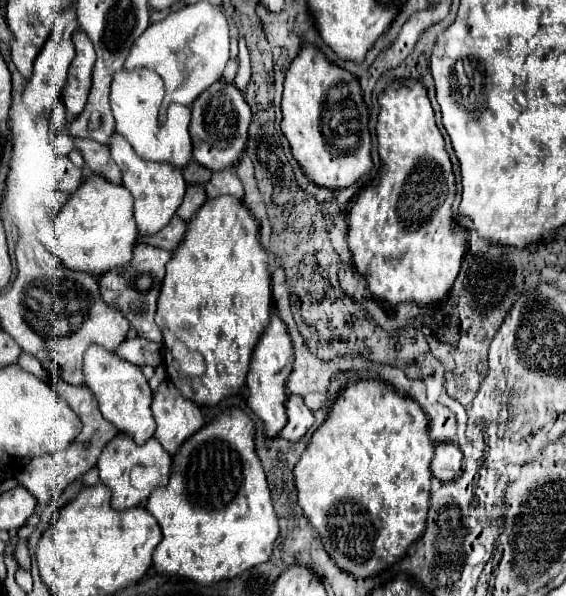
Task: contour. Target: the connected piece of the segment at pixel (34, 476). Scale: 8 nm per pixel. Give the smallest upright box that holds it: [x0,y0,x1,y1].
[17,380,117,506]

